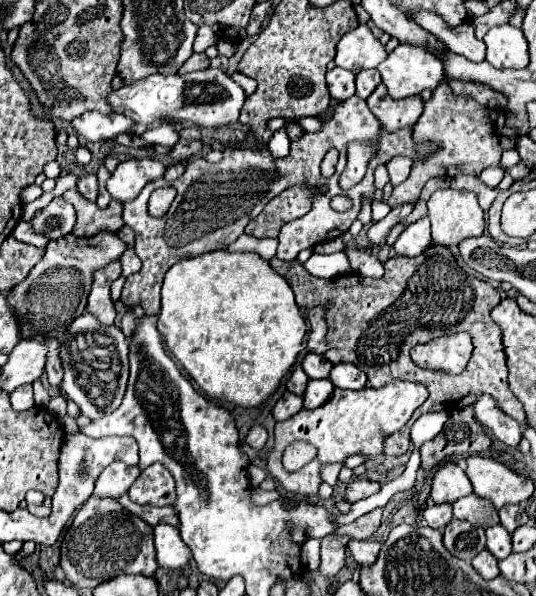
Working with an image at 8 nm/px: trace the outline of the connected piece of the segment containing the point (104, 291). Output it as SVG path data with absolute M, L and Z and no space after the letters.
M112 261L110 265L98 269L92 277L94 283L88 295L86 311L96 315L102 325L112 325L116 311L114 311L114 301L110 299L110 285L120 277L120 261Z

